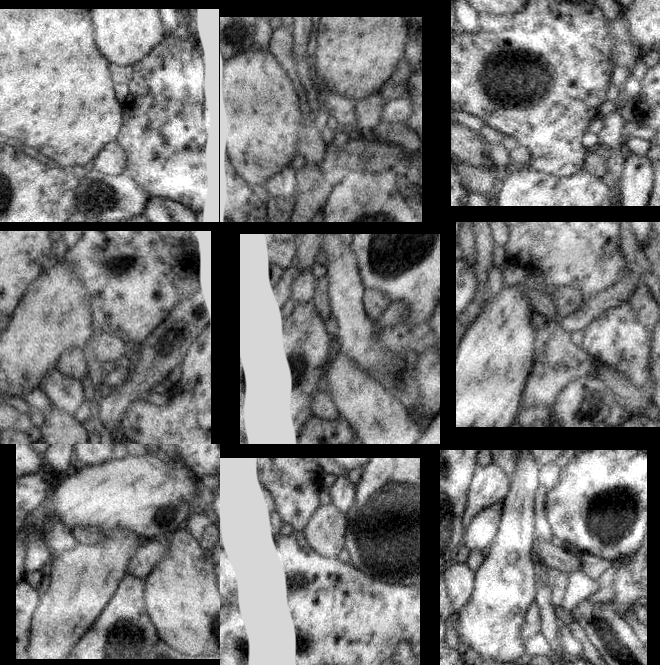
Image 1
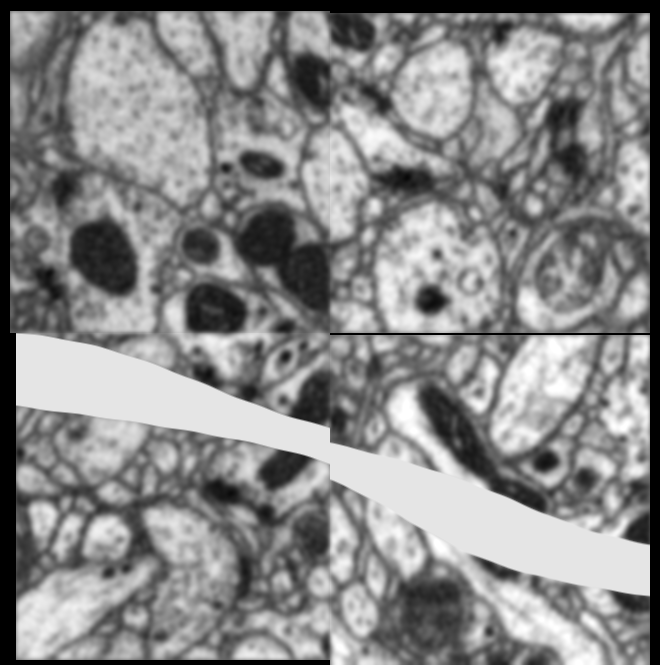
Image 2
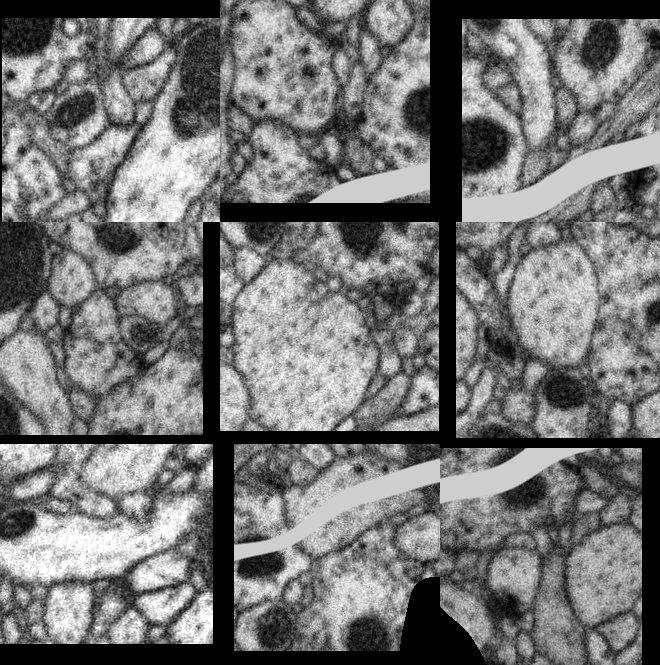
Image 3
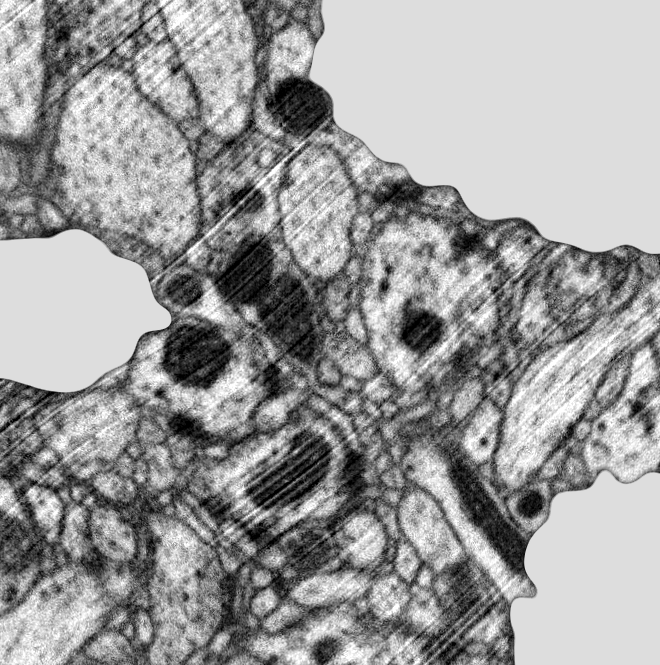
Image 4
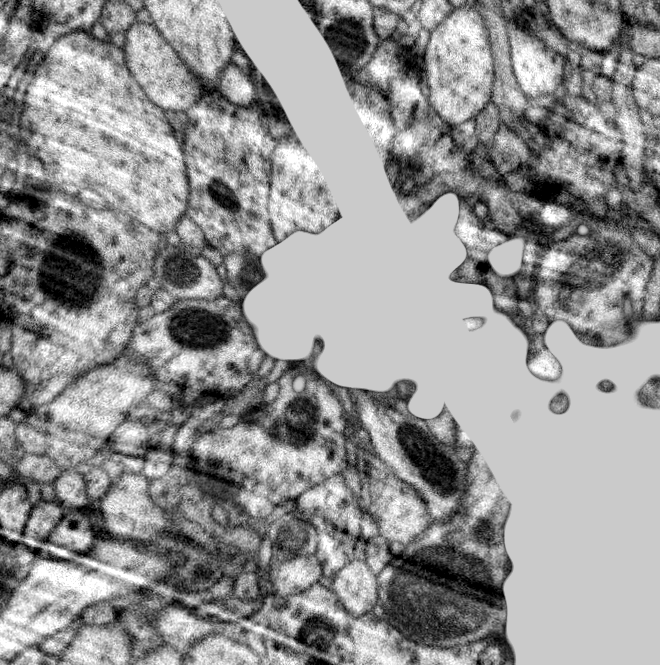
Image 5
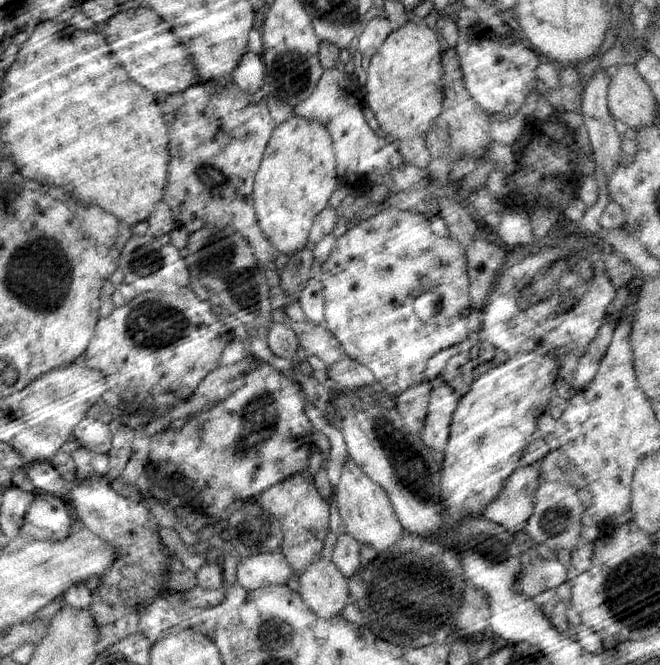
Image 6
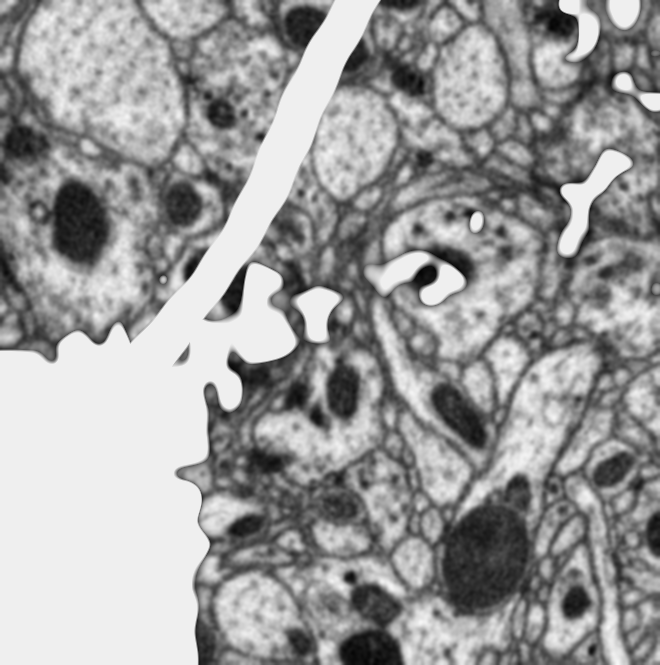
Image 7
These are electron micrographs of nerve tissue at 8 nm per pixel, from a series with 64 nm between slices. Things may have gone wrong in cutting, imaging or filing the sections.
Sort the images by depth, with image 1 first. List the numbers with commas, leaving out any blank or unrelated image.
1, 3, 7, 5, 6, 2, 4

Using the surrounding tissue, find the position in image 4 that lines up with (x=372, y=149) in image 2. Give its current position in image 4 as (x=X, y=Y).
(x=365, y=162)

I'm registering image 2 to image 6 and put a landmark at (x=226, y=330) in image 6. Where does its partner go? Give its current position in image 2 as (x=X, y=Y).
(x=283, y=319)

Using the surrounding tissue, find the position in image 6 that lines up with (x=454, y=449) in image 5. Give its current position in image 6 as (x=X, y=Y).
(x=424, y=447)

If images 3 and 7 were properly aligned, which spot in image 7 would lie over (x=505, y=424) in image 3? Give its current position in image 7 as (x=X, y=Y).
(x=394, y=9)

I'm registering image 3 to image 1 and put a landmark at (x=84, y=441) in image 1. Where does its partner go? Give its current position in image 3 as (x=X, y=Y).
(x=49, y=624)

